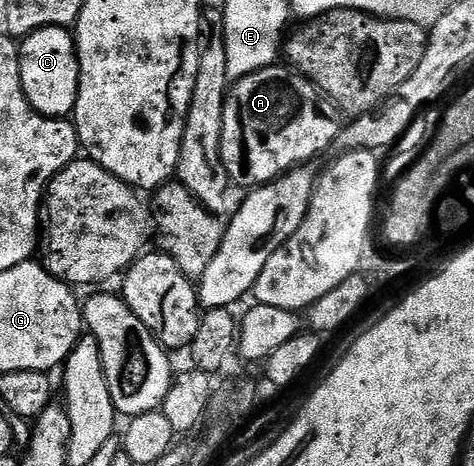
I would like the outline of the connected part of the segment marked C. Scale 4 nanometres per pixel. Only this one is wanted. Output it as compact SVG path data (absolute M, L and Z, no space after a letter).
M47 26L19 43L20 79L26 100L43 118L67 119L75 111L80 87L76 39L63 26Z

